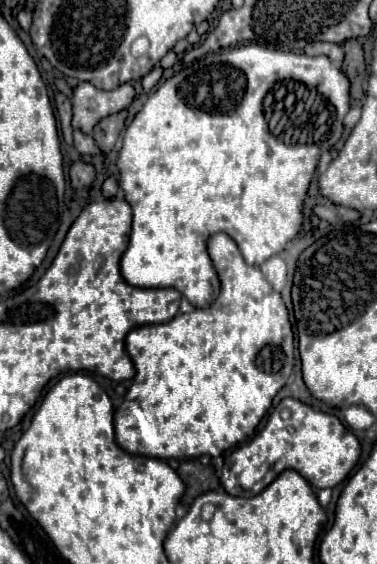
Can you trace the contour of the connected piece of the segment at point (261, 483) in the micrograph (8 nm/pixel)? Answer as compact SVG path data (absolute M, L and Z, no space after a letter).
M284 398L268 418L262 434L258 432L250 442L232 450L226 456L226 468L221 471L220 482L232 496L252 498L260 494L280 472L292 468L300 472L316 490L334 488L356 466L360 444L356 436L340 424L336 416L316 412L294 398Z

